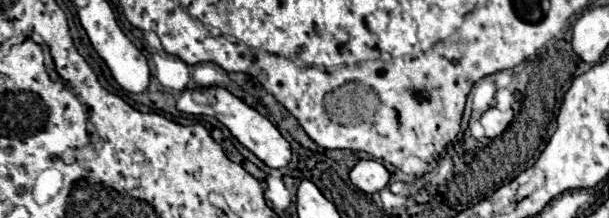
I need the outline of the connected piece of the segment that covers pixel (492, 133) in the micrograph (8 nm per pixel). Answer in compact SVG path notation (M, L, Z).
M488 109L482 117L480 117L480 123L482 127L486 129L486 137L488 139L494 139L498 135L504 133L504 129L510 125L510 121L514 119L514 111L508 109L508 111L500 111L500 109Z

